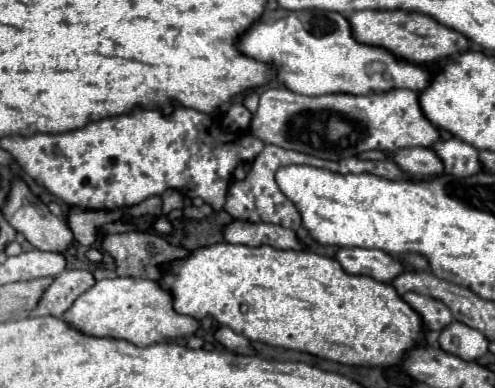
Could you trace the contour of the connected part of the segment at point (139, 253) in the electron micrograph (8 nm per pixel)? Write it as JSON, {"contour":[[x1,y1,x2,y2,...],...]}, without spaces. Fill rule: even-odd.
{"contour":[[126,230,120,234,106,234,102,238,102,250,114,258,118,276,132,276,132,278,146,278,146,280,160,280,162,278,160,266,164,262,184,258,188,254,188,250,166,242,160,234,138,232,138,230]]}

